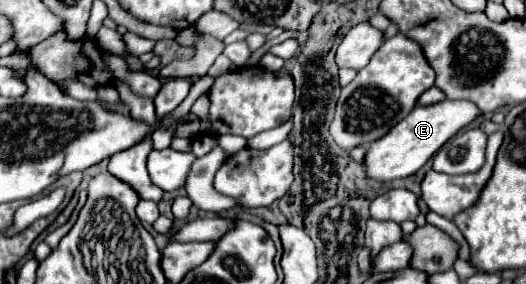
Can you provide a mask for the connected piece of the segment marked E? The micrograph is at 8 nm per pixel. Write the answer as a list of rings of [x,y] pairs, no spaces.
[[[444,99],[434,105],[416,105],[396,127],[382,139],[368,147],[364,167],[366,173],[376,181],[392,181],[414,175],[450,137],[470,125],[482,111],[472,101],[450,101]]]

